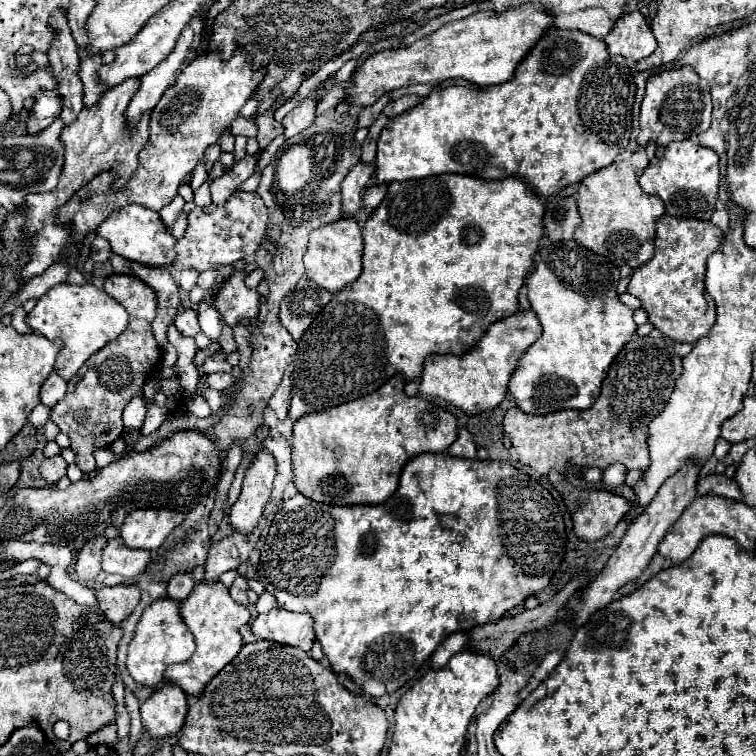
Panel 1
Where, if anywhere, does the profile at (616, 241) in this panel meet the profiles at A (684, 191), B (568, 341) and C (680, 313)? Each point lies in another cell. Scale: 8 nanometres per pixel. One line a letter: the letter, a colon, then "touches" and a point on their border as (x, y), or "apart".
A: touches (647, 192)
B: touches (597, 253)
C: touches (653, 243)

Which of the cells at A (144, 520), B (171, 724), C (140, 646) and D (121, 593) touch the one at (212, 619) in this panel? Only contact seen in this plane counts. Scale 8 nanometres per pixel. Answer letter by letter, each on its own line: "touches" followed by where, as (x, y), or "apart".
A: apart
B: touches (182, 689)
C: touches (193, 637)
D: apart

